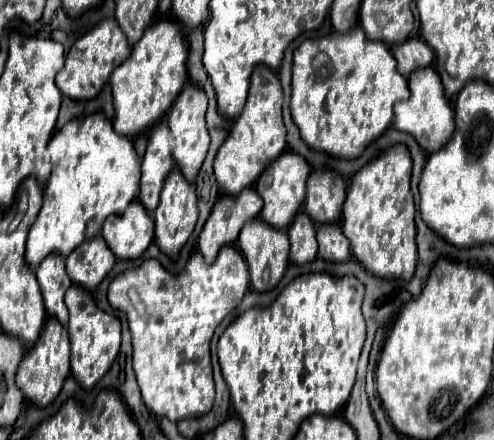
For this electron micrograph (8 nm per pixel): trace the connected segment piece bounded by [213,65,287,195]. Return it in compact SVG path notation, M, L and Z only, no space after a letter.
M257 65L253 75L251 75L251 85L249 85L249 95L243 113L239 119L233 121L229 135L225 143L219 147L217 157L215 157L215 177L219 183L219 189L227 195L237 195L241 189L251 187L261 171L265 169L267 163L277 159L285 147L285 125L281 117L281 105L283 105L283 93L279 85L279 77L273 69Z

